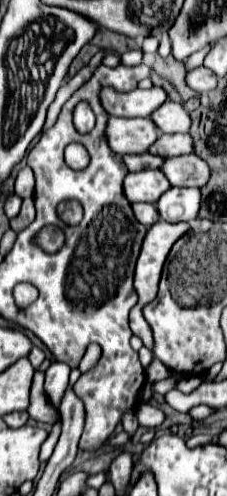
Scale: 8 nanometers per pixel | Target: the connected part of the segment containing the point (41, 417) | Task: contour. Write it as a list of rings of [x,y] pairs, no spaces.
[[[42,371],[34,373],[34,381],[32,381],[32,389],[30,389],[28,415],[32,419],[48,423],[48,425],[52,425],[52,421],[60,421],[60,411],[52,409],[52,405],[48,405],[48,395],[44,393],[44,373]]]

